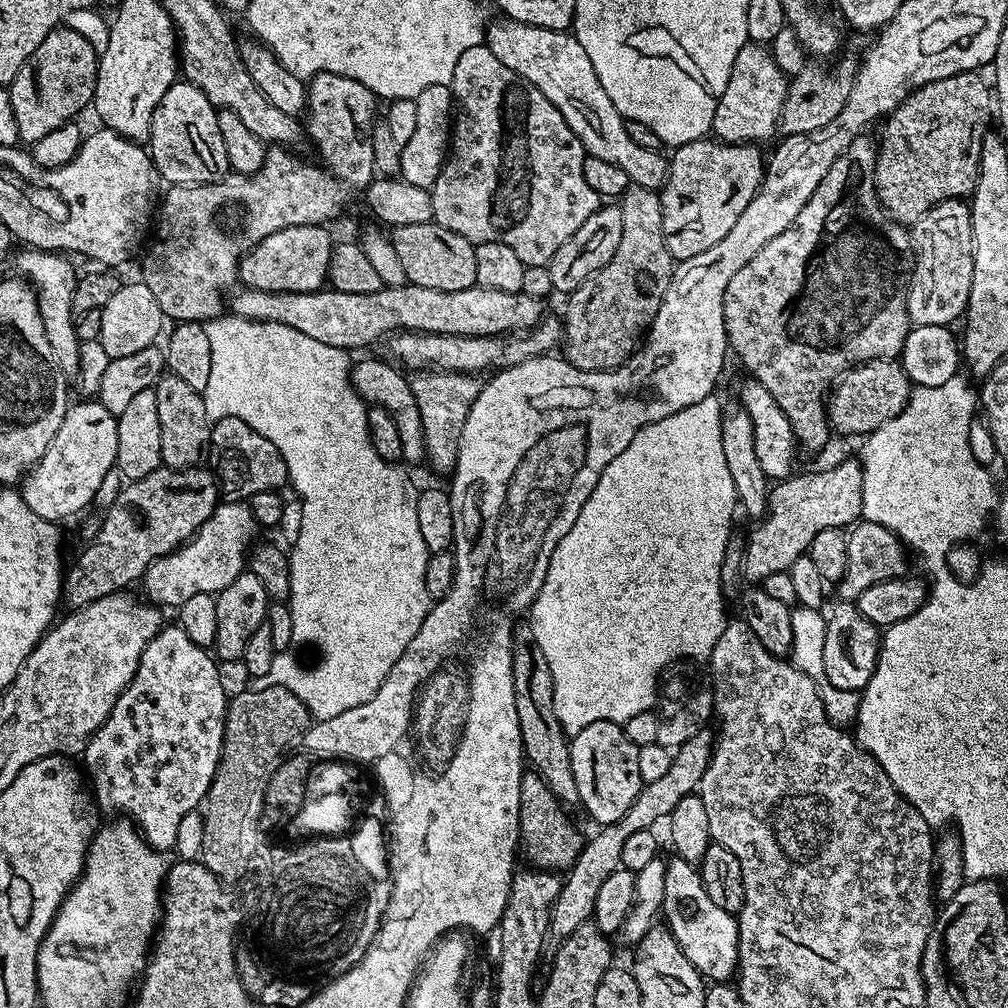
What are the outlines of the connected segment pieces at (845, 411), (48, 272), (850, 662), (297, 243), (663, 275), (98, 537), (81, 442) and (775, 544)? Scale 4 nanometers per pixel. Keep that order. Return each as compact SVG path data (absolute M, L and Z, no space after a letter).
M871 360L848 369L837 379L827 401L828 419L831 427L844 436L867 437L878 430L890 418L902 414L908 404L913 383L904 373L904 367L896 360Z
M29 247L20 251L17 251L14 256L16 268L20 271L17 273L34 286L38 310L42 318L42 326L46 330L46 338L50 342L50 350L54 350L54 358L65 376L75 377L80 371L80 345L82 343L76 333L77 317L72 310L78 271L76 272L75 266L68 261L71 259L59 252L41 252L39 248Z
M836 602L832 613L827 613L826 619L822 661L828 684L838 691L859 693L870 682L876 669L882 643L881 633L876 625L868 623L868 619L852 602Z
M318 224L306 226L290 226L286 230L278 230L270 234L270 238L262 238L258 246L254 246L251 252L247 252L240 259L241 285L266 290L267 292L319 292L325 287L328 279L328 267L330 266L330 254L334 247L334 240L328 237L327 227Z
M629 183L618 203L622 210L622 239L618 241L618 250L614 250L614 258L602 266L578 290L567 297L568 305L562 315L562 355L578 370L587 372L605 372L622 366L640 347L646 333L651 328L658 314L658 306L662 306L662 298L670 286L670 278L674 261L670 250L666 250L666 238L662 230L662 202L657 189L647 188Z
M161 466L146 478L127 481L121 487L114 502L107 505L104 521L99 521L96 535L87 541L88 545L80 552L80 557L72 564L72 569L62 576L62 604L65 609L75 610L90 602L98 602L98 598L106 598L115 592L123 592L141 579L144 572L158 558L173 552L184 541L189 540L210 518L218 503L218 481L207 467L166 468Z
M84 398L81 404L73 403L69 406L62 418L62 426L58 426L58 434L54 434L46 454L42 454L42 458L28 471L28 475L24 477L18 488L26 506L30 506L30 510L34 510L38 518L61 522L60 520L66 519L67 516L78 515L88 503L91 505L95 501L102 486L102 478L106 478L106 474L116 467L118 454L116 417L96 398Z
M856 458L844 460L833 468L824 468L821 472L808 472L805 476L793 474L786 480L773 483L768 494L768 507L757 523L760 525L749 534L748 545L744 548L745 574L752 582L761 582L770 574L787 573L795 565L796 559L807 553L808 547L814 542L814 534L831 528L847 529L861 519L861 506L862 468Z

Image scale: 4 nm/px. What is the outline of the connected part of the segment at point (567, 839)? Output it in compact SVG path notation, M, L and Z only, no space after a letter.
M525 771L524 780L520 783L520 843L522 856L533 868L542 868L545 872L555 872L557 874L567 873L572 863L578 858L578 854L584 848L586 839L585 833L580 833L576 829L576 824L567 816L565 805L561 804L558 797L548 789L546 782L535 772Z

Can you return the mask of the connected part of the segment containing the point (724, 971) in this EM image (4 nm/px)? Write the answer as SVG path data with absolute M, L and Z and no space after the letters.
M679 858L666 863L666 894L663 923L672 931L682 954L690 958L700 975L712 982L728 982L737 975L738 926L736 916L714 906L700 881L700 873L689 861Z

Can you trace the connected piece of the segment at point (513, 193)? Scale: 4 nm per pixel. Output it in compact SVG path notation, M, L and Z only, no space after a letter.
M487 43L470 46L458 66L450 85L454 101L454 123L450 151L431 191L433 200L432 219L466 238L472 245L482 242L502 242L510 246L524 265L544 266L549 264L562 242L597 212L602 206L602 197L590 190L582 174L585 158L582 142L566 126L566 118L558 114L554 102L530 82L526 82L510 66L502 66L489 50Z

